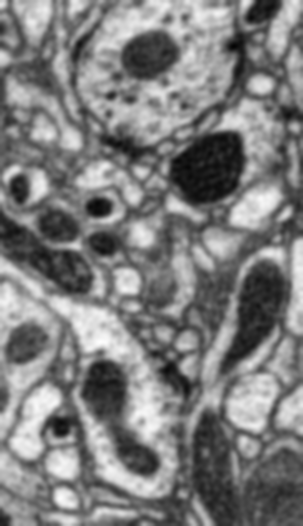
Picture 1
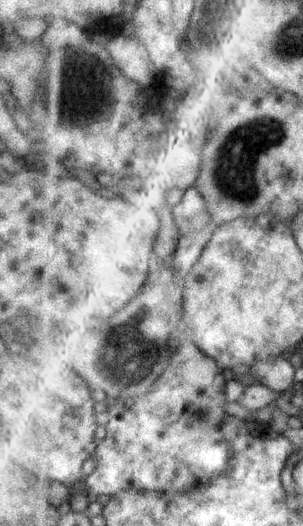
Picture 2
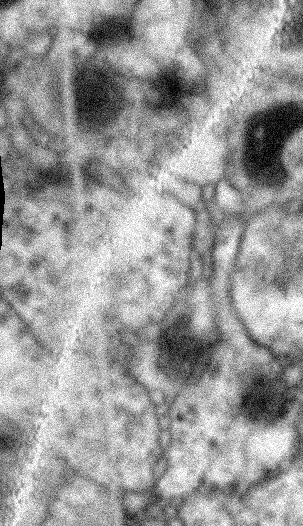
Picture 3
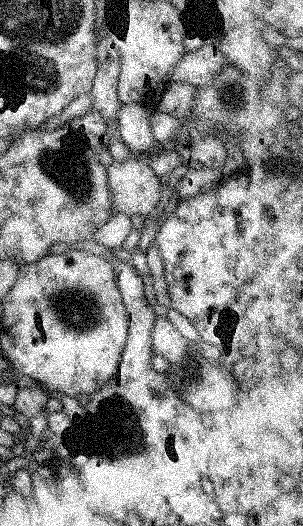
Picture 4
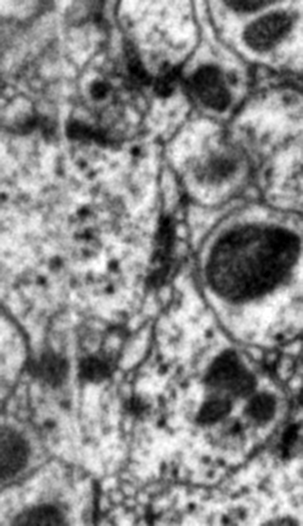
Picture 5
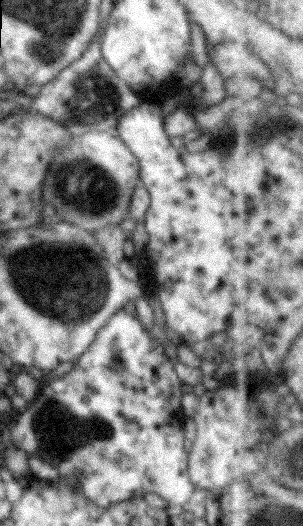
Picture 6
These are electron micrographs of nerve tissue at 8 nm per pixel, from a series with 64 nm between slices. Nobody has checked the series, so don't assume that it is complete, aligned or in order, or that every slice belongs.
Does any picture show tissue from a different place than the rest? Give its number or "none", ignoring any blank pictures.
1

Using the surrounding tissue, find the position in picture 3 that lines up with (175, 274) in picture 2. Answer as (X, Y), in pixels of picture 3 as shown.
(217, 268)

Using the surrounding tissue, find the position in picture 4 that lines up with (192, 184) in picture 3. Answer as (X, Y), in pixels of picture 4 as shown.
(151, 212)

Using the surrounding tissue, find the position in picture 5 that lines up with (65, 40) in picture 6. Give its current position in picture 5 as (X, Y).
(235, 24)

